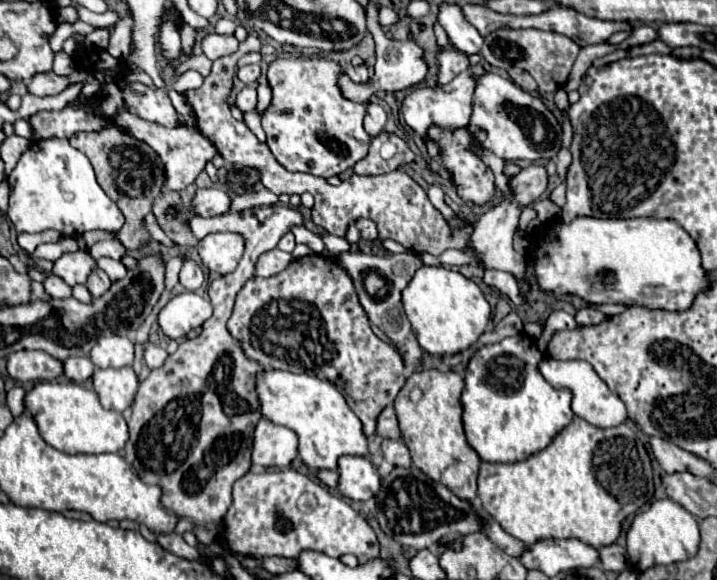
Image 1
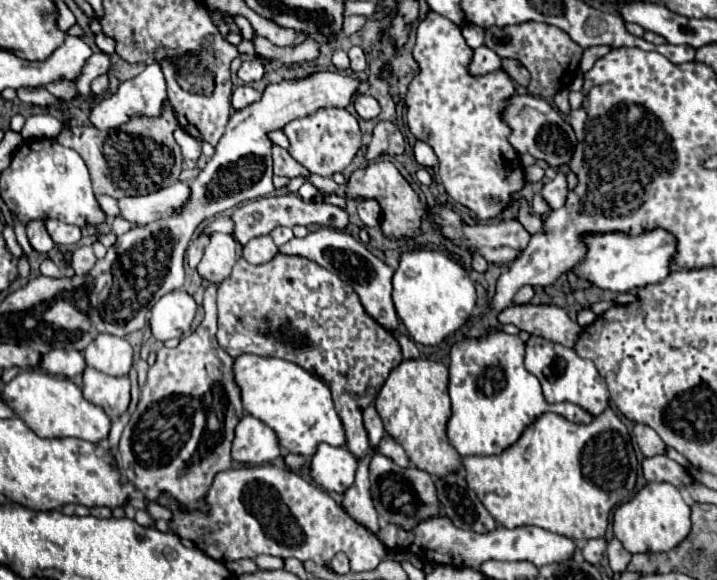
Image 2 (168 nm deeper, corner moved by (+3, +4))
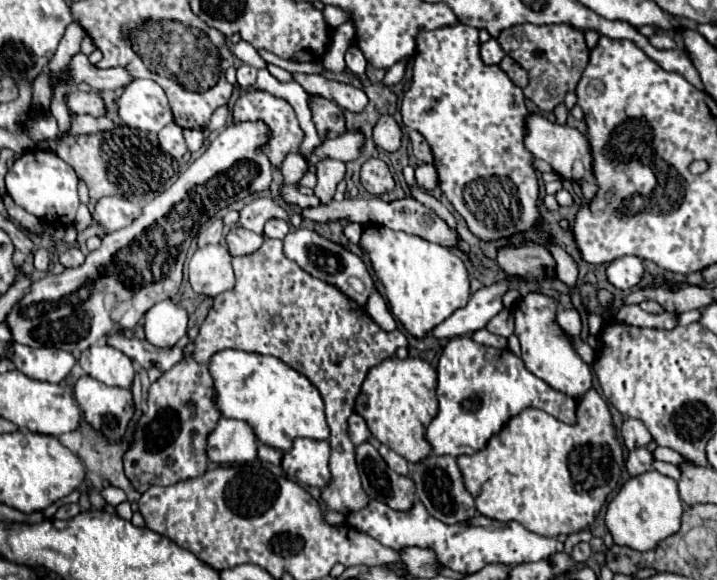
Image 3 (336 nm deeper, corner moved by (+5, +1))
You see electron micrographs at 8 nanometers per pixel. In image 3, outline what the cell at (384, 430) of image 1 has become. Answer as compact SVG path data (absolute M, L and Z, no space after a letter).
M352 413L348 417L348 437L350 437L350 441L354 445L360 445L360 443L364 443L364 441L370 439L370 431L368 431L364 419L358 413Z

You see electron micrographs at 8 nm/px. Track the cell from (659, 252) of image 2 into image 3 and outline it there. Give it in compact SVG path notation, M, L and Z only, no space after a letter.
M626 255L622 259L616 259L606 269L606 275L608 275L608 281L614 287L618 287L618 289L632 289L634 285L640 283L640 279L644 275L642 259L634 257L634 255Z

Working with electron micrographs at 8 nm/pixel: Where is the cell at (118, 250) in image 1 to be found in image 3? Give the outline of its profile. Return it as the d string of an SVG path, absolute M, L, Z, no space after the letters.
M76 247L74 249L68 249L68 251L64 251L60 255L60 263L64 267L78 267L78 265L84 263L84 253L80 249L76 249Z

